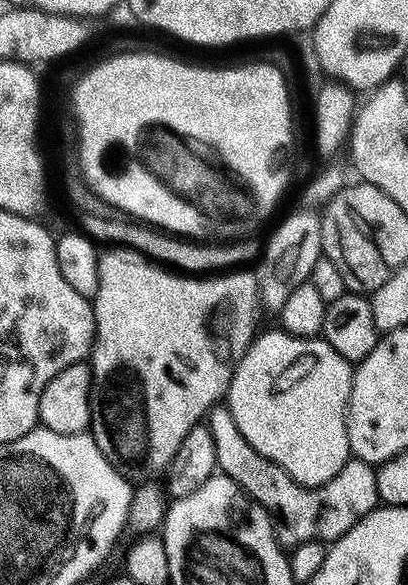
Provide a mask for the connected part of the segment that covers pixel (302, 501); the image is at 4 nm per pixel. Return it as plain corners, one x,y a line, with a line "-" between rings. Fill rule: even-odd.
229,406
213,407
208,416
208,426
212,442
216,445
218,471
236,481
249,499
256,500
270,514
278,542
283,548
293,549
304,541
320,541
329,545
379,506
377,470
362,459
351,458
344,469
340,469
340,473
324,485
306,487
297,483
280,465
256,453
256,449
248,445
244,433
240,433
236,426
236,417
232,417

